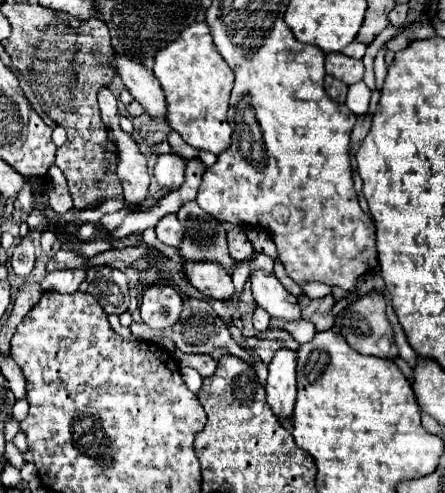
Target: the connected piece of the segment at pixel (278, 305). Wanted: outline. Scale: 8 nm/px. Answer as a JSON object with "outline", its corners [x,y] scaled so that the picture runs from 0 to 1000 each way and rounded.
{"outline":[[[571,550],[562,558],[566,594],[575,615],[607,635],[607,643],[638,647],[638,651],[674,651],[674,615],[661,606],[656,594],[647,594],[629,570],[616,558],[602,558],[593,550]]]}

